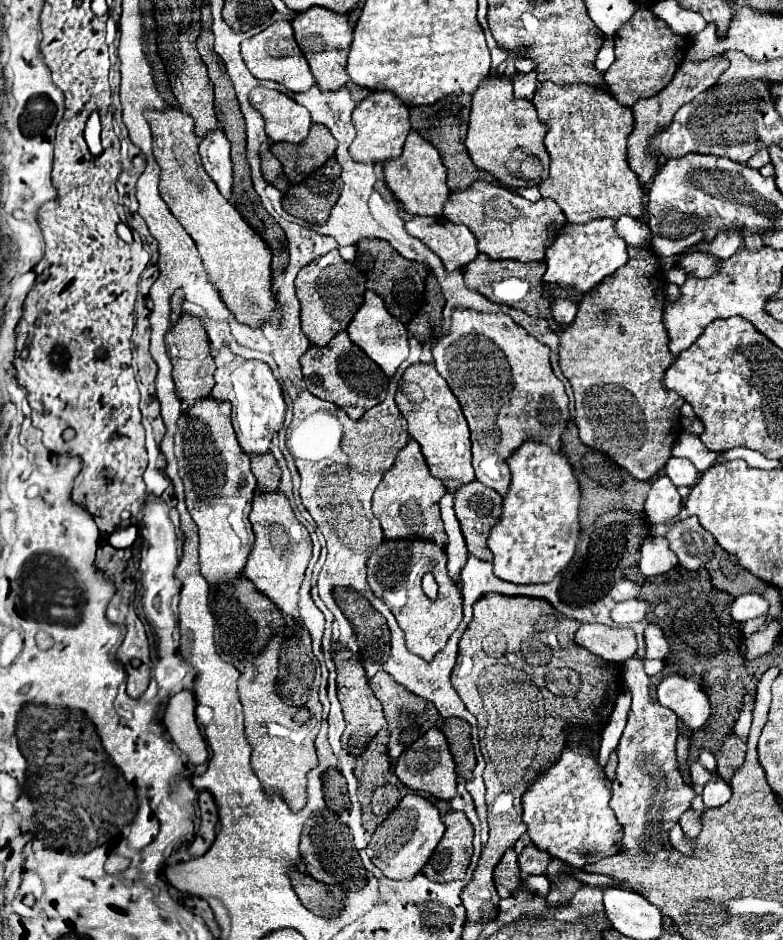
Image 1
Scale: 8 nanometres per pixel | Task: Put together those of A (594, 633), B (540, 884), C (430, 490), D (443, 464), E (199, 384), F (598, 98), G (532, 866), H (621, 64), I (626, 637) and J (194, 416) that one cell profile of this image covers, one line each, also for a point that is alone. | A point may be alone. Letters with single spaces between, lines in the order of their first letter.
A I
B
C
D
E
F
G
H
J

